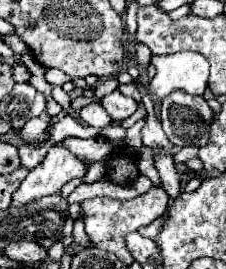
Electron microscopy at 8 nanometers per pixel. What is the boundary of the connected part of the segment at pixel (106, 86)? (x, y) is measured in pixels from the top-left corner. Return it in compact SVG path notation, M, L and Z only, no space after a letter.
M109 77L109 79L103 79L99 85L97 85L97 89L95 89L95 99L103 99L105 95L109 95L111 91L115 91L119 87L119 81L117 81L117 77Z

